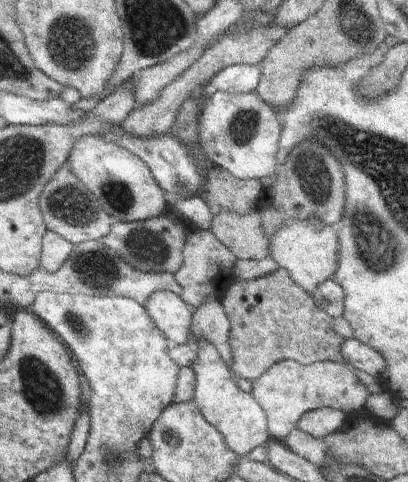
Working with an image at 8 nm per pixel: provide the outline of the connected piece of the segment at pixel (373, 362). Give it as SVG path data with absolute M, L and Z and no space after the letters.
M355 338L345 339L345 342L341 344L341 356L351 366L378 378L387 368L387 364L379 352L375 352L375 349L369 348L367 344L363 344Z

